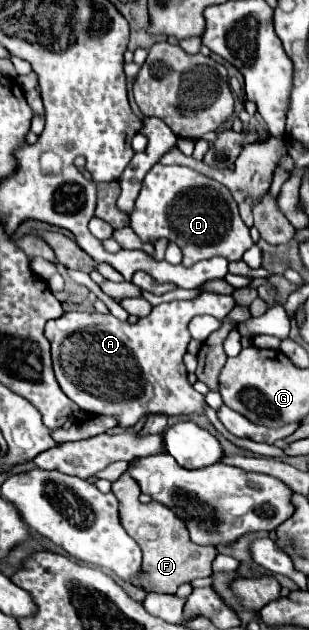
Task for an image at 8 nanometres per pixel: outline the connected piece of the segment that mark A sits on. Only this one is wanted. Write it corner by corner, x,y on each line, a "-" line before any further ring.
202,293
190,301
170,301
156,305
150,315
140,317
136,323
118,321
114,315
86,313
86,311
70,311
58,319
52,319
44,327
44,335
52,345
52,367
56,381
66,397
70,397
80,409
96,415
112,415
120,421
120,427
132,427
142,415
150,413
166,413
166,415
190,415
204,413
204,395
196,393
194,387
186,379
184,353
190,343
188,323
196,315
212,315
216,319
224,319
232,307
234,297

